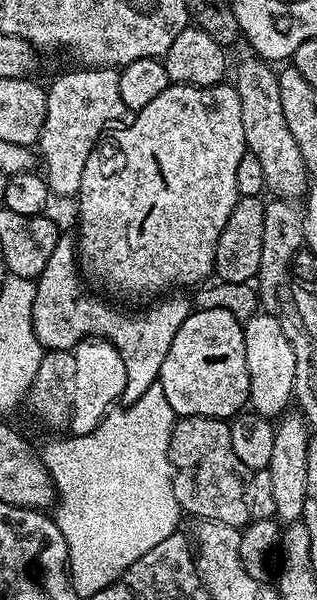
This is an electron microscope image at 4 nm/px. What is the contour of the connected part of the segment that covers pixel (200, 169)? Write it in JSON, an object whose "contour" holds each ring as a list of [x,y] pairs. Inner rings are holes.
{"contour":[[[229,83],[210,88],[170,84],[136,112],[131,124],[123,123],[118,126],[123,128],[115,127],[99,139],[88,154],[76,193],[76,251],[81,271],[89,279],[91,276],[108,291],[122,296],[158,298],[212,276],[216,242],[239,198],[236,162],[246,152],[241,109],[240,94]]]}

